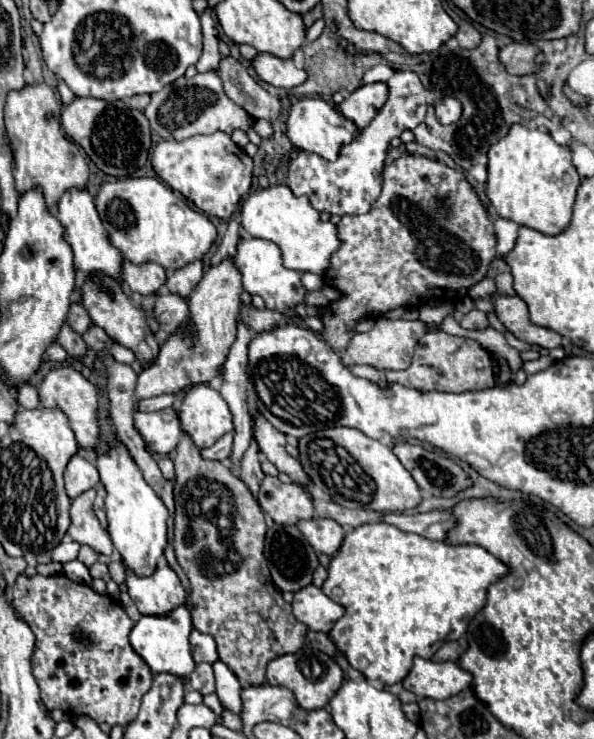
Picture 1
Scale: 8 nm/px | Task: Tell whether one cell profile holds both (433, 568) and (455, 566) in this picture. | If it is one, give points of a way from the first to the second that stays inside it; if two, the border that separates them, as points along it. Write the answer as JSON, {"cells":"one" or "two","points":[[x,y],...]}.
{"cells":"one","points":[[444,565]]}

